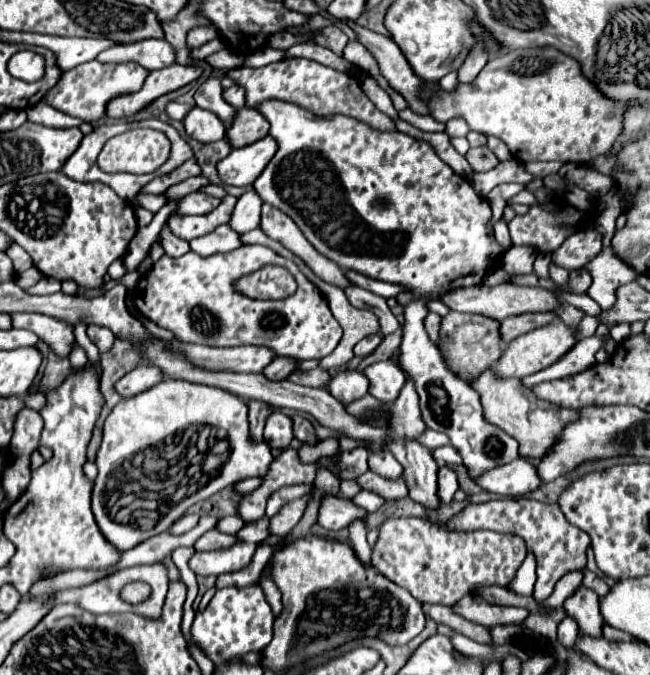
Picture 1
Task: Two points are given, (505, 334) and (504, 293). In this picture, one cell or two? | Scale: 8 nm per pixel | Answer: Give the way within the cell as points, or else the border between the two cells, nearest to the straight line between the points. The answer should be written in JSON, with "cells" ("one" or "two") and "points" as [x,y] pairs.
{"cells":"two","points":[[499,321],[502,321],[504,318],[509,318],[510,316],[517,316],[518,314],[554,311]]}

